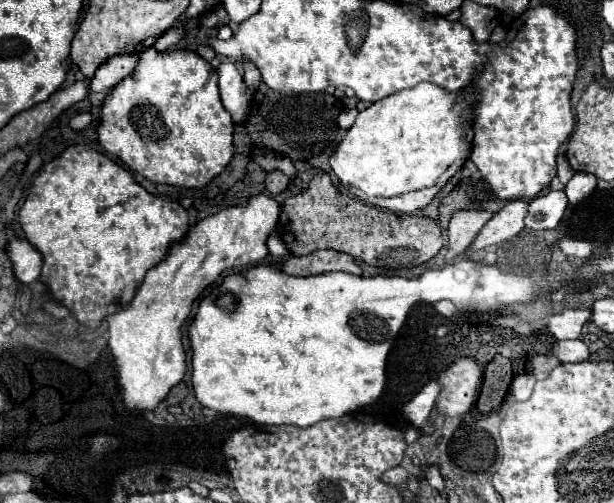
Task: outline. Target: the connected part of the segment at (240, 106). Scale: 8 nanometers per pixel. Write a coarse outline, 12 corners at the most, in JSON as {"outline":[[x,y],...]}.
{"outline":[[233,61],[221,63],[221,101],[235,123],[249,113],[253,91]]}

